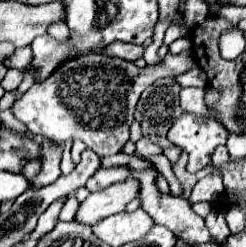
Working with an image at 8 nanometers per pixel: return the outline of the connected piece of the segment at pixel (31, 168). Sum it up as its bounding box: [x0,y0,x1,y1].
[22,158,42,180]

